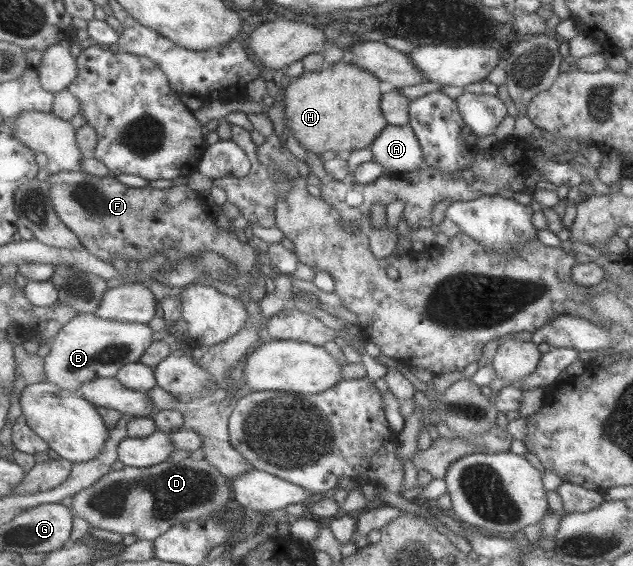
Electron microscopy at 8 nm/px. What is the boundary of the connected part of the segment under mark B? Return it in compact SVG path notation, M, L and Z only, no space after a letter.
M96 313L77 315L50 343L50 353L45 358L47 381L78 392L80 386L90 380L116 377L121 367L141 360L153 344L153 332L145 323L107 320Z

